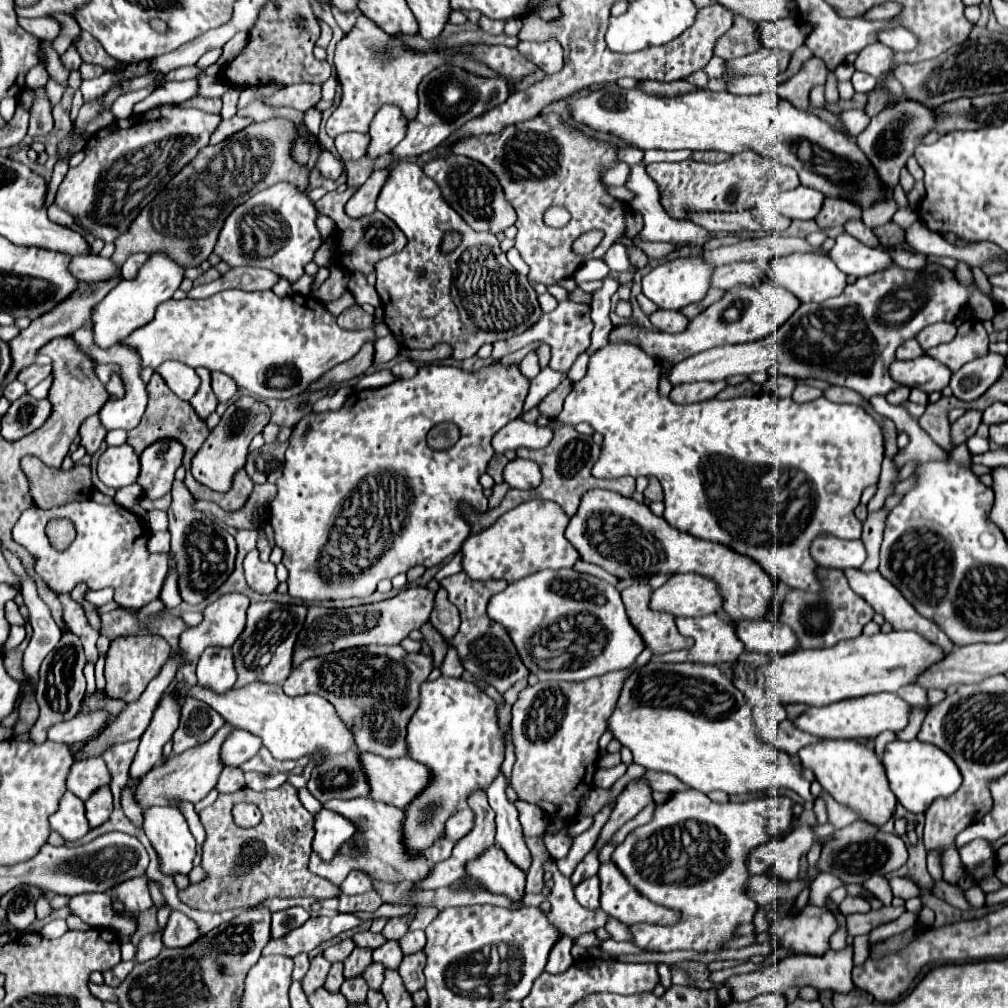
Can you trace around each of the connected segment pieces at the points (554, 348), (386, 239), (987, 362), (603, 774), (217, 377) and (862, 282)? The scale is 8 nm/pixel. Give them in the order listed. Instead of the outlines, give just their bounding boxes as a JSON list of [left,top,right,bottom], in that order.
[[493,301,593,373],[315,191,407,277],[949,353,1005,403],[595,763,627,789],[211,371,237,403],[663,261,975,399]]

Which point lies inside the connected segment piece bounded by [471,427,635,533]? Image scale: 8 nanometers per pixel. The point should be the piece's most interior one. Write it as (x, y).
(567, 462)

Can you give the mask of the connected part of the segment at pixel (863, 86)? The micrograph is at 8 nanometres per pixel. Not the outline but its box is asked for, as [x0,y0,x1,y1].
[851,71,877,93]

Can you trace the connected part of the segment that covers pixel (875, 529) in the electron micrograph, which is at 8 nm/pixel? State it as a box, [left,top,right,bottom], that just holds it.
[861,509,887,571]

